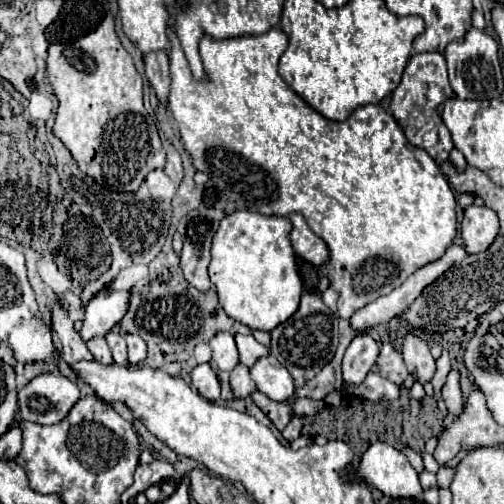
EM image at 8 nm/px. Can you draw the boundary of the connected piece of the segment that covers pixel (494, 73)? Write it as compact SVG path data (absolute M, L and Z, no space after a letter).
M467 29L461 41L451 41L443 53L449 71L451 89L459 99L495 99L503 91L503 73L499 65L499 45L497 41L481 31L481 29Z

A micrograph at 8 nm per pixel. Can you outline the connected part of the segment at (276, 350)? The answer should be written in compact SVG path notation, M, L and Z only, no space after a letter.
M309 291L303 293L297 313L271 331L271 355L287 367L297 387L303 387L303 383L313 379L333 359L335 349L337 349L337 317L321 301L319 295Z

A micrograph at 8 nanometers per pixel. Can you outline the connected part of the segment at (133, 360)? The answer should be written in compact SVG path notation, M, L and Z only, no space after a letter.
M131 333L125 335L125 341L127 341L127 349L129 349L129 365L139 365L147 355L145 341L139 335L131 335Z

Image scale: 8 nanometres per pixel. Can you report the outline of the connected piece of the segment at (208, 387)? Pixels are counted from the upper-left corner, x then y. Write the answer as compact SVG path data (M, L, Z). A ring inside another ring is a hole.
M209 363L197 365L193 369L193 373L191 373L191 379L193 379L193 387L199 391L199 395L203 395L209 401L219 401L221 387L219 387L217 375L213 373L213 369L211 369Z

